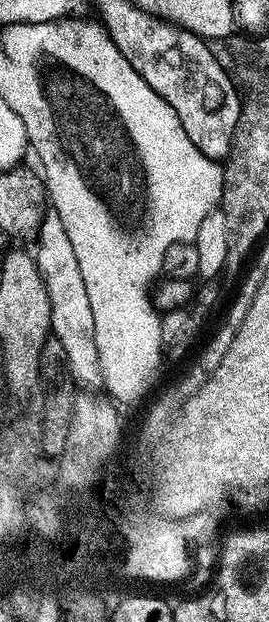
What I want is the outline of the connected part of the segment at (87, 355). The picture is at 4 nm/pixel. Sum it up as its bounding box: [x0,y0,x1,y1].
[33,207,104,391]

